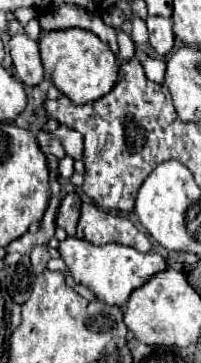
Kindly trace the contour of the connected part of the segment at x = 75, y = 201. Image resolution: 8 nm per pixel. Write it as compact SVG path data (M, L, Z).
M76 192L66 194L66 196L62 198L56 224L62 226L62 228L68 232L68 236L74 236L74 234L76 234L78 218L80 218L80 196L78 196Z

